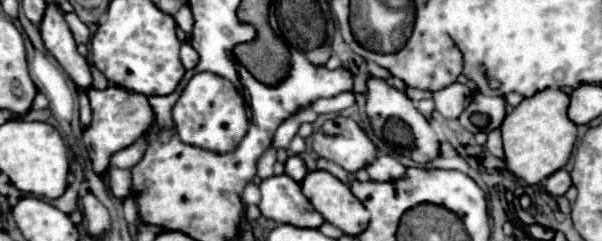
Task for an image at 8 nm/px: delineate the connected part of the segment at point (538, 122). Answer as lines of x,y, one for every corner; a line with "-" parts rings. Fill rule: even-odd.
547,88
531,98
525,98
501,124
503,150
507,168
527,184
539,184
569,160
577,138
577,126
567,118
569,96
561,90

